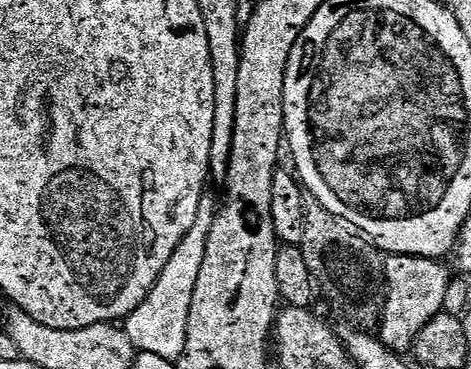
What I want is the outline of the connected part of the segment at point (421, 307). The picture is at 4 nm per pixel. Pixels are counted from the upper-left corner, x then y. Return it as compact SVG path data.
M387 255L383 261L383 272L387 278L387 300L383 306L383 318L377 328L378 338L387 348L396 353L407 353L414 348L417 337L433 317L437 317L446 308L447 290L453 278L453 272L446 267L446 262L426 259L416 255Z

